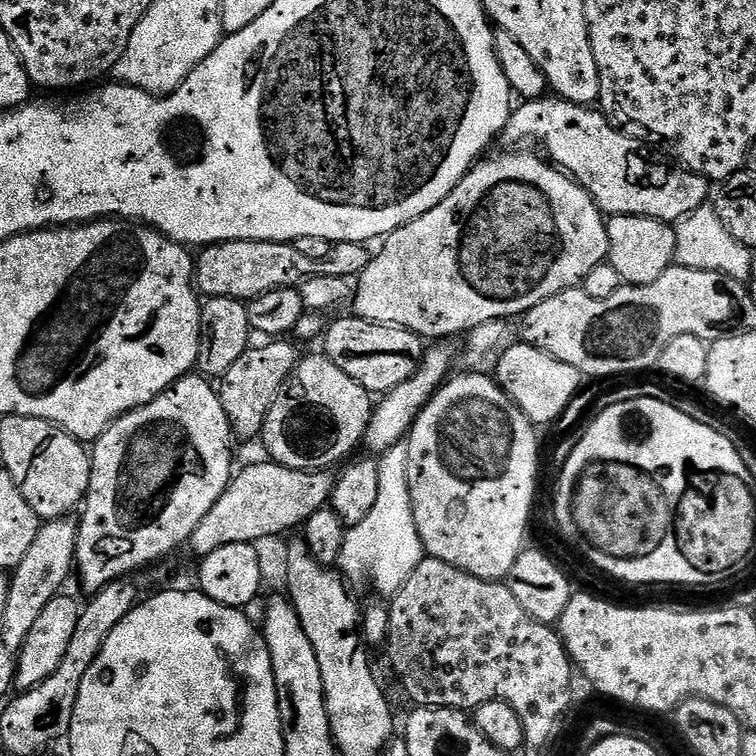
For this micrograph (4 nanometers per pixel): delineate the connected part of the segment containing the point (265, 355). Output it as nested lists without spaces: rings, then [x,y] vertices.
[[[276,338],[271,342],[260,343],[264,344],[258,345],[257,348],[256,345],[248,347],[242,358],[238,358],[238,362],[234,362],[230,370],[226,370],[218,384],[222,410],[226,410],[226,418],[233,433],[244,440],[252,440],[255,436],[257,439],[263,433],[268,411],[278,390],[302,359],[302,352],[295,348],[297,345],[291,339]]]

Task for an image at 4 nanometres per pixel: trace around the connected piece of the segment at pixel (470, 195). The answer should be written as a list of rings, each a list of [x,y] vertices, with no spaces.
[[[520,150],[504,151],[508,152],[502,153],[501,156],[489,155],[487,158],[481,159],[471,172],[467,172],[460,179],[458,186],[454,186],[450,195],[442,202],[438,202],[438,206],[434,206],[434,210],[422,214],[417,220],[412,220],[406,226],[392,232],[379,245],[379,247],[381,246],[380,253],[377,256],[375,253],[369,259],[366,270],[361,272],[356,280],[356,294],[350,301],[351,311],[355,315],[361,316],[363,320],[373,320],[375,324],[396,324],[400,328],[416,333],[421,338],[440,342],[448,338],[444,336],[456,336],[459,332],[467,334],[473,328],[488,324],[492,320],[504,322],[507,321],[507,316],[523,317],[525,312],[538,306],[538,302],[546,302],[546,298],[567,288],[583,285],[586,274],[590,274],[590,270],[594,270],[594,266],[607,261],[608,226],[605,213],[601,212],[596,205],[595,198],[567,172],[560,171],[555,164],[545,159],[539,151],[537,151],[538,153],[516,152]]]

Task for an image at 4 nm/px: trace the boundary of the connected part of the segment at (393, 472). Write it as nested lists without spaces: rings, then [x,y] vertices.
[[[395,456],[380,460],[380,494],[381,501],[372,515],[362,523],[349,527],[346,532],[344,549],[340,552],[340,560],[348,563],[348,568],[356,576],[372,576],[372,584],[384,595],[384,598],[395,596],[397,590],[414,574],[414,570],[426,558],[424,543],[418,534],[418,526],[414,522],[412,513],[412,499],[408,489],[408,478],[406,475],[406,462],[403,457]]]

